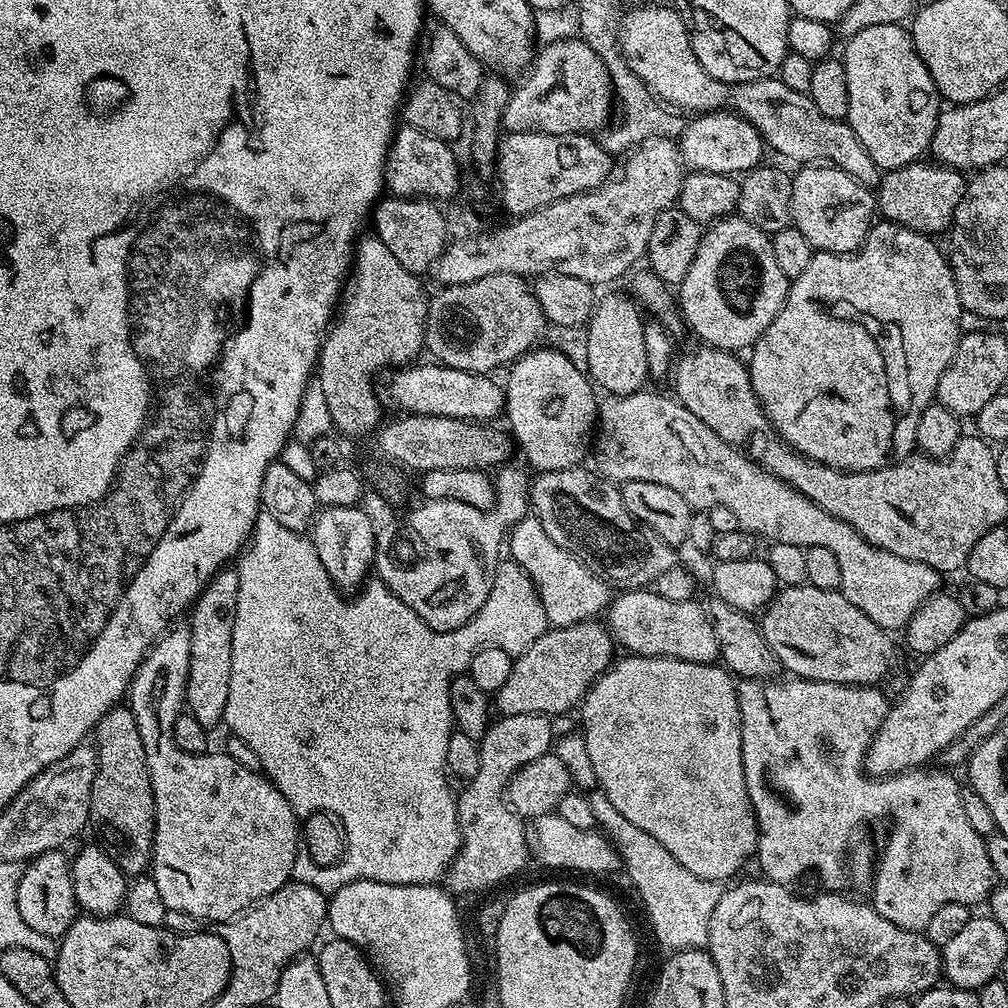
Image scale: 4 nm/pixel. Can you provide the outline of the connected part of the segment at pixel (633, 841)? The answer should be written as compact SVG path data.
M599 790L587 793L588 805L596 819L595 827L607 836L616 849L616 855L622 868L628 871L640 900L644 903L644 912L652 923L652 932L662 947L672 952L682 952L685 948L704 948L710 934L710 917L714 915L714 906L722 898L725 885L718 880L698 878L690 874L658 838L650 838L646 830L638 830L634 822L629 822L623 814L614 810L607 794Z

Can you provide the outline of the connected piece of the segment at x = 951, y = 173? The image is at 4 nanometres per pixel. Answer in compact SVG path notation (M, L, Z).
M939 162L924 163L907 164L881 175L880 186L874 192L878 212L883 219L906 226L915 232L947 233L952 226L954 210L958 210L958 202L962 202L966 176L963 171L945 168Z

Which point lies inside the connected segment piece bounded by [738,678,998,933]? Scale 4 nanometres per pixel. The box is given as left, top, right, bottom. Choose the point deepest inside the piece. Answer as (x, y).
(803, 742)

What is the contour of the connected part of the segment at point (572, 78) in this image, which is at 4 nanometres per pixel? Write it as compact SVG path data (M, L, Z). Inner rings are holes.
M556 40L539 49L530 73L522 84L511 89L511 96L506 104L503 118L503 131L541 132L542 134L596 134L609 123L608 115L612 112L614 95L611 74L608 73L602 58L587 44L586 40Z

